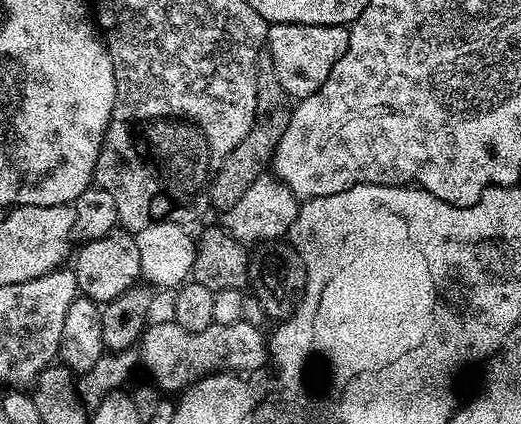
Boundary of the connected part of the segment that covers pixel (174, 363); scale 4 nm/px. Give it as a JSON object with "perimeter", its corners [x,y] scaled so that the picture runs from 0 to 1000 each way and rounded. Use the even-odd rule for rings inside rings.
{"perimeter":[[[466,750],[445,767],[422,767],[407,762],[395,778],[382,785],[365,785],[336,759],[324,764],[288,764],[271,790],[269,849],[280,856],[288,887],[313,915],[313,927],[347,927],[351,920],[374,906],[378,896],[390,896],[395,887],[418,882],[472,882],[464,877],[488,877],[493,868],[512,866],[514,858],[514,802],[488,764],[478,764],[478,752]]]}

